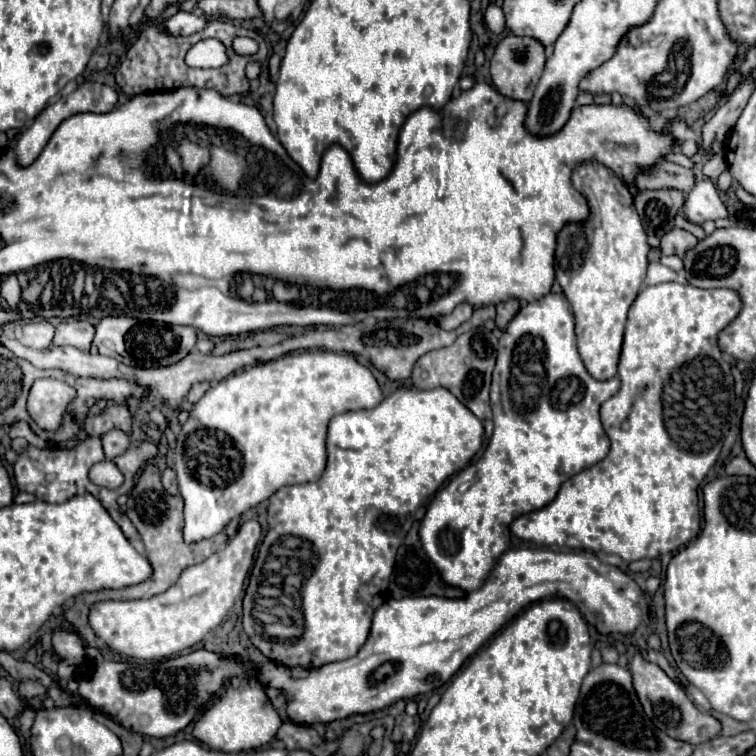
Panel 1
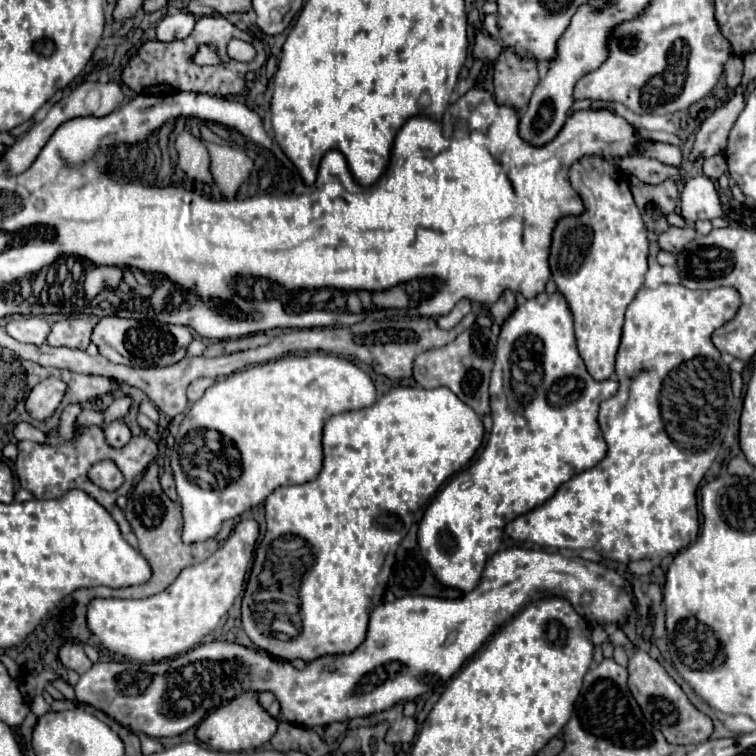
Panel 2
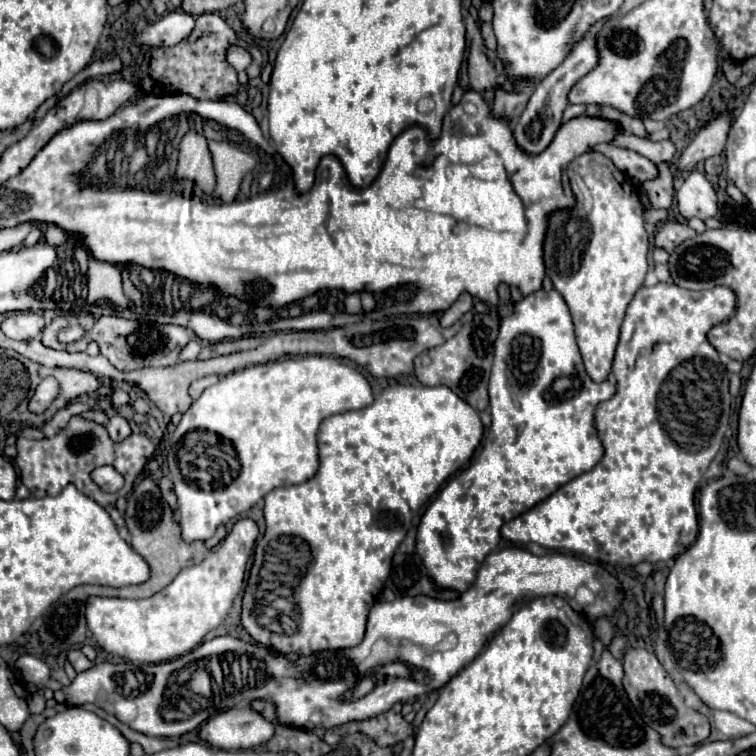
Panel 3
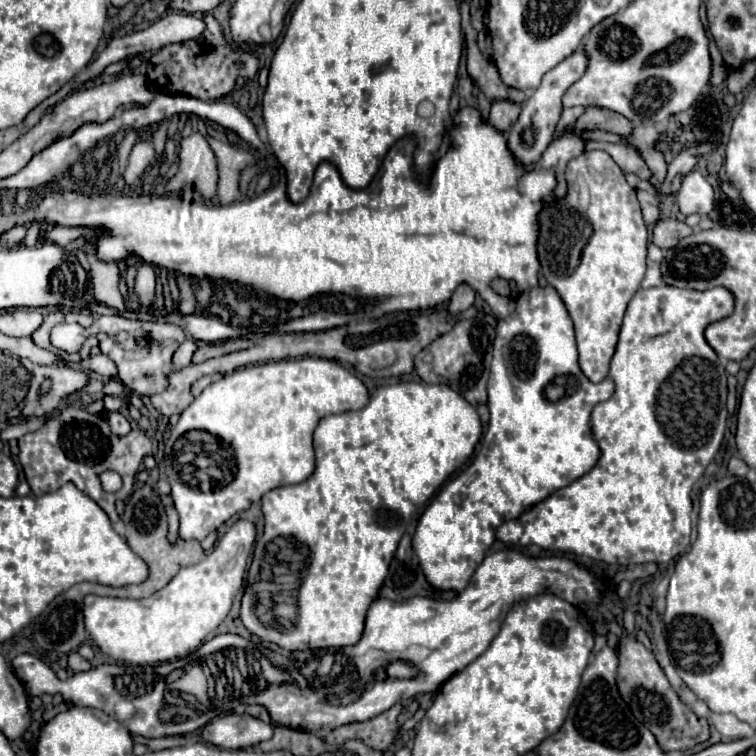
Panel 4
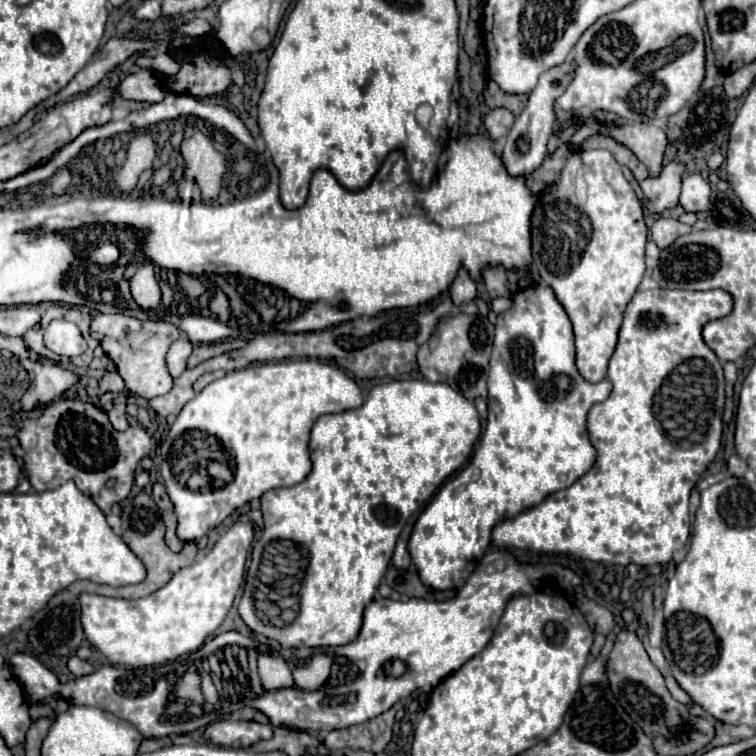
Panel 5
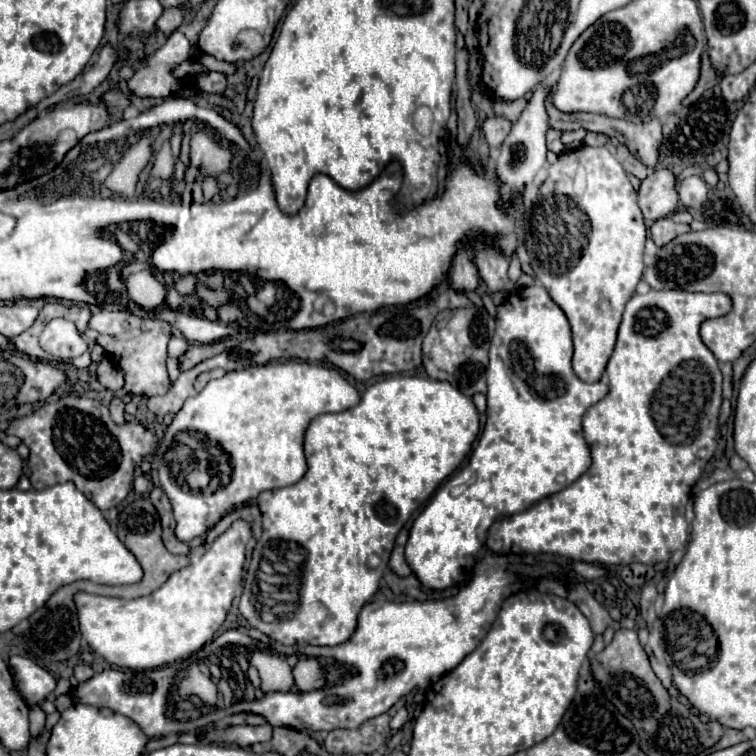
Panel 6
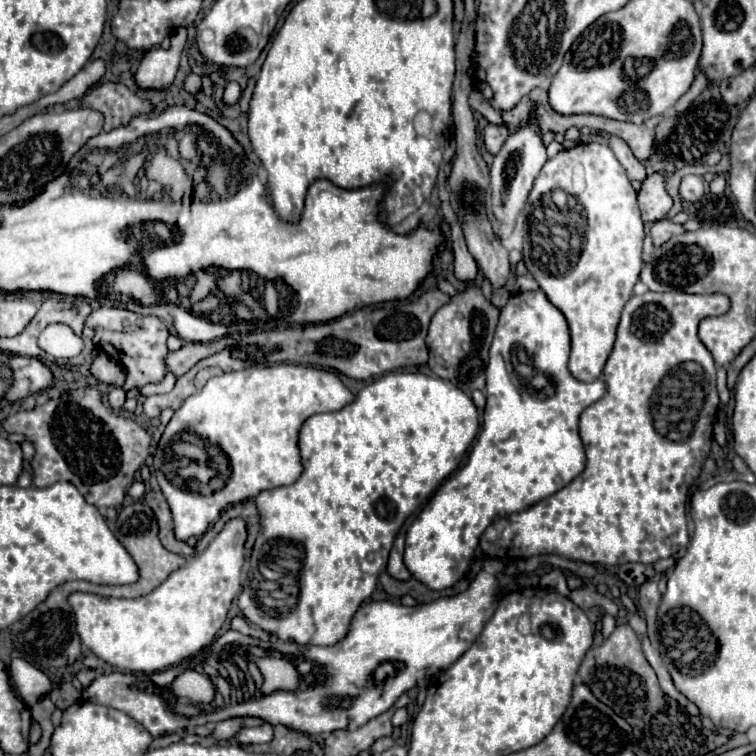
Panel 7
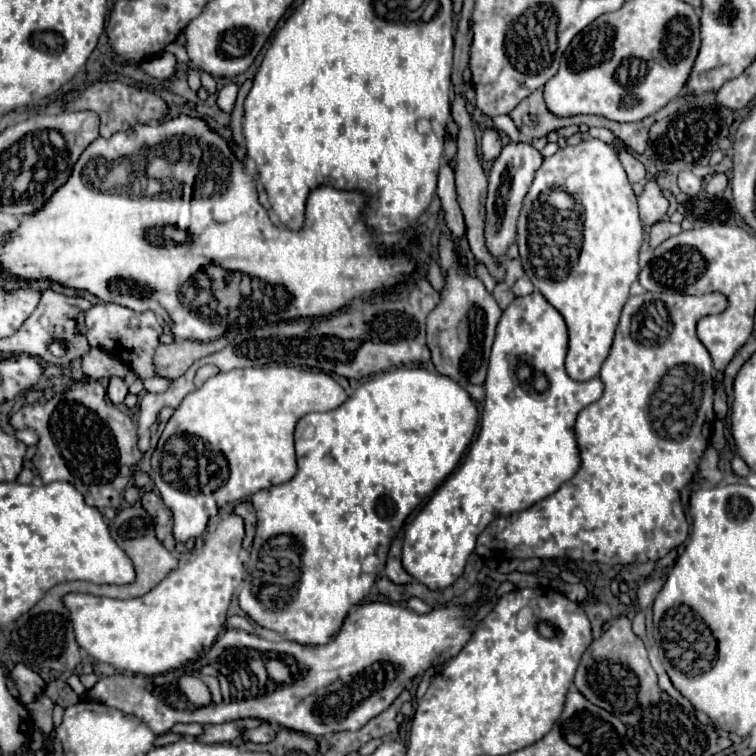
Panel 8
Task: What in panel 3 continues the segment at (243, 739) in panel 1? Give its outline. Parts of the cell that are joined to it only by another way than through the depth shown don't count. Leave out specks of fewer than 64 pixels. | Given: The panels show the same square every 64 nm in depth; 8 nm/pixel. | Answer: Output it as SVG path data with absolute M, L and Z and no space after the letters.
M232 708L232 710L220 712L218 716L212 716L208 722L204 722L200 726L200 738L204 742L208 742L210 746L216 746L222 750L248 750L248 748L254 748L254 746L268 742L272 736L274 736L274 724L264 720L252 708L244 708L244 710Z

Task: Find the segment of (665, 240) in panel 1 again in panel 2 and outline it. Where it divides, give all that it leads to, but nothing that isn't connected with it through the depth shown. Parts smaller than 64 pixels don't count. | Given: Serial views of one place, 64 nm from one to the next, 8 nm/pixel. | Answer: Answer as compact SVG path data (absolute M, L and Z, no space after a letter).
M670 226L666 232L658 236L658 246L670 254L678 254L688 242L696 238L696 230L686 226L686 228L674 228Z

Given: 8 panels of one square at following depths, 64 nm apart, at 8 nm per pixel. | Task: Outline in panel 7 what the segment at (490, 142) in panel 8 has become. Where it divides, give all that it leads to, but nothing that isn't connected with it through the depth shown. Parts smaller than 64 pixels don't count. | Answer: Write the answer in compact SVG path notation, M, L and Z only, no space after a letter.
M488 124L484 128L484 148L490 152L490 154L496 154L500 152L504 140L508 138L508 128L506 126L494 126L494 124Z

